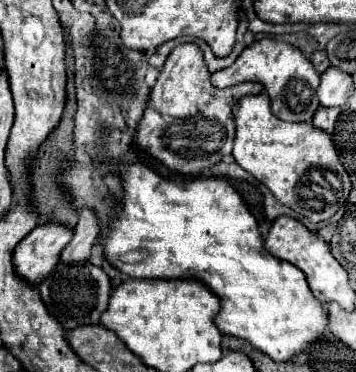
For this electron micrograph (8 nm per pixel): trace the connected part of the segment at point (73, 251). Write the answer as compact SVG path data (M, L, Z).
M85 207L79 213L79 223L75 225L75 235L73 235L71 243L61 253L61 261L65 261L65 263L87 261L91 255L91 247L95 245L99 233L101 233L101 225L99 225L95 211Z

